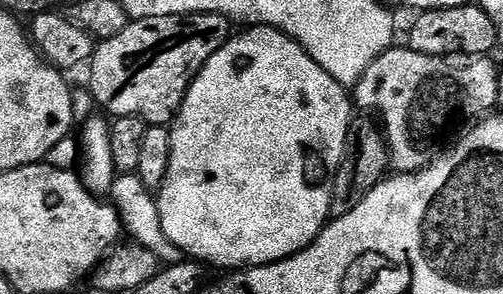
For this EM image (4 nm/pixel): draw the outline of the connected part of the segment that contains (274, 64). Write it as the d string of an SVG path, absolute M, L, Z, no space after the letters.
M254 25L241 32L245 33L239 34L238 37L237 34L230 36L226 45L219 51L215 51L215 55L211 55L211 59L207 59L207 63L199 71L197 78L191 83L191 87L181 104L180 111L177 112L177 116L171 122L171 128L169 129L171 163L167 167L167 179L163 182L159 192L156 194L157 206L159 207L159 219L163 219L163 231L167 234L167 239L171 239L171 243L175 243L186 258L200 261L206 266L218 265L219 268L225 269L221 271L240 271L242 269L251 269L255 265L270 265L276 261L282 261L291 255L295 255L300 249L306 249L320 235L331 217L329 208L331 207L331 195L333 194L333 180L339 171L341 160L345 157L345 148L349 142L349 130L354 124L353 113L355 114L355 105L351 100L350 94L347 92L346 86L340 85L335 79L331 79L331 75L327 75L327 71L323 71L323 67L319 67L319 63L315 63L315 59L311 59L311 55L307 55L307 51L303 51L303 47L298 41L291 39L283 31L272 29L270 25Z

